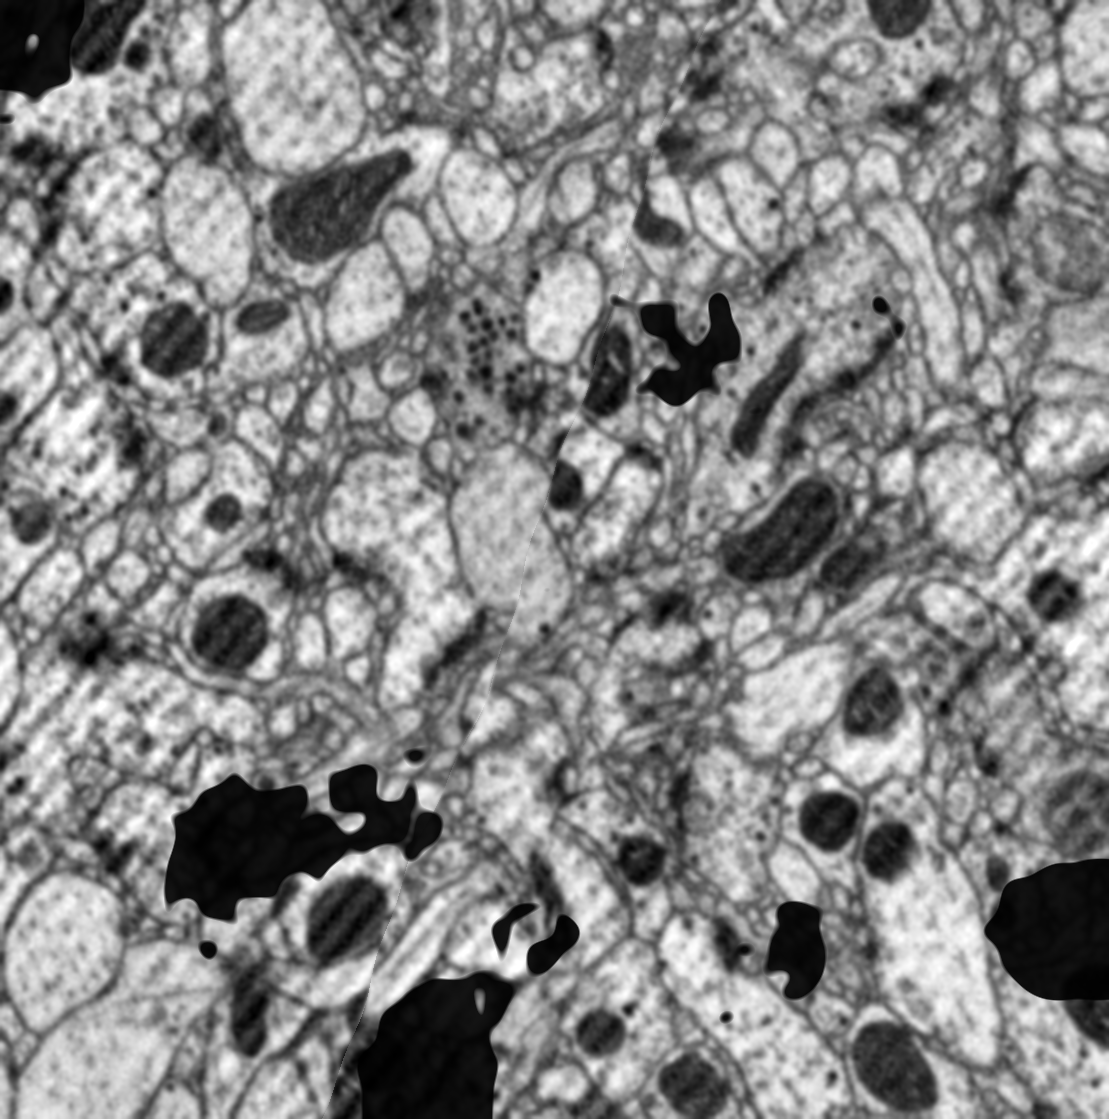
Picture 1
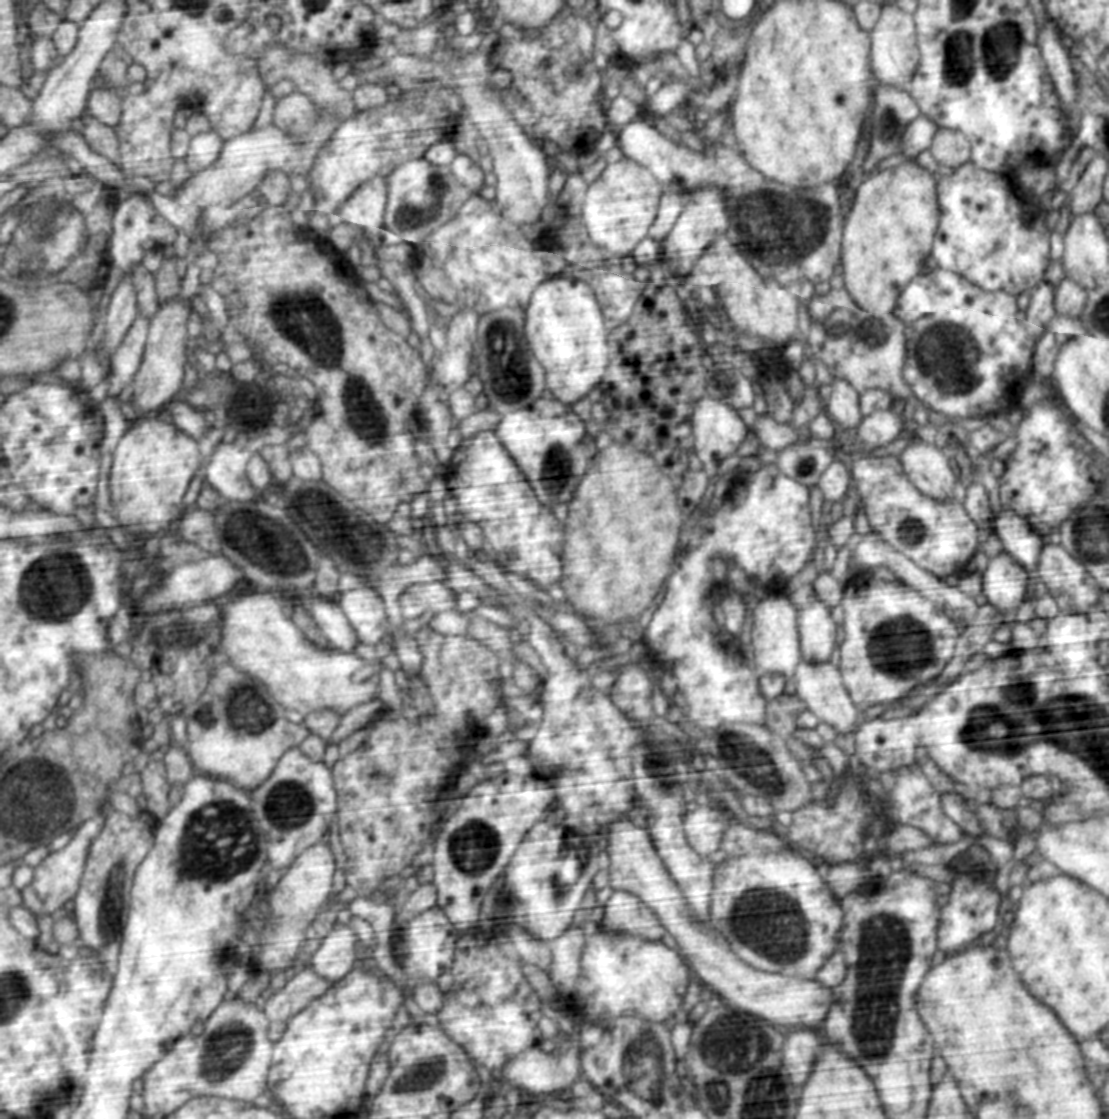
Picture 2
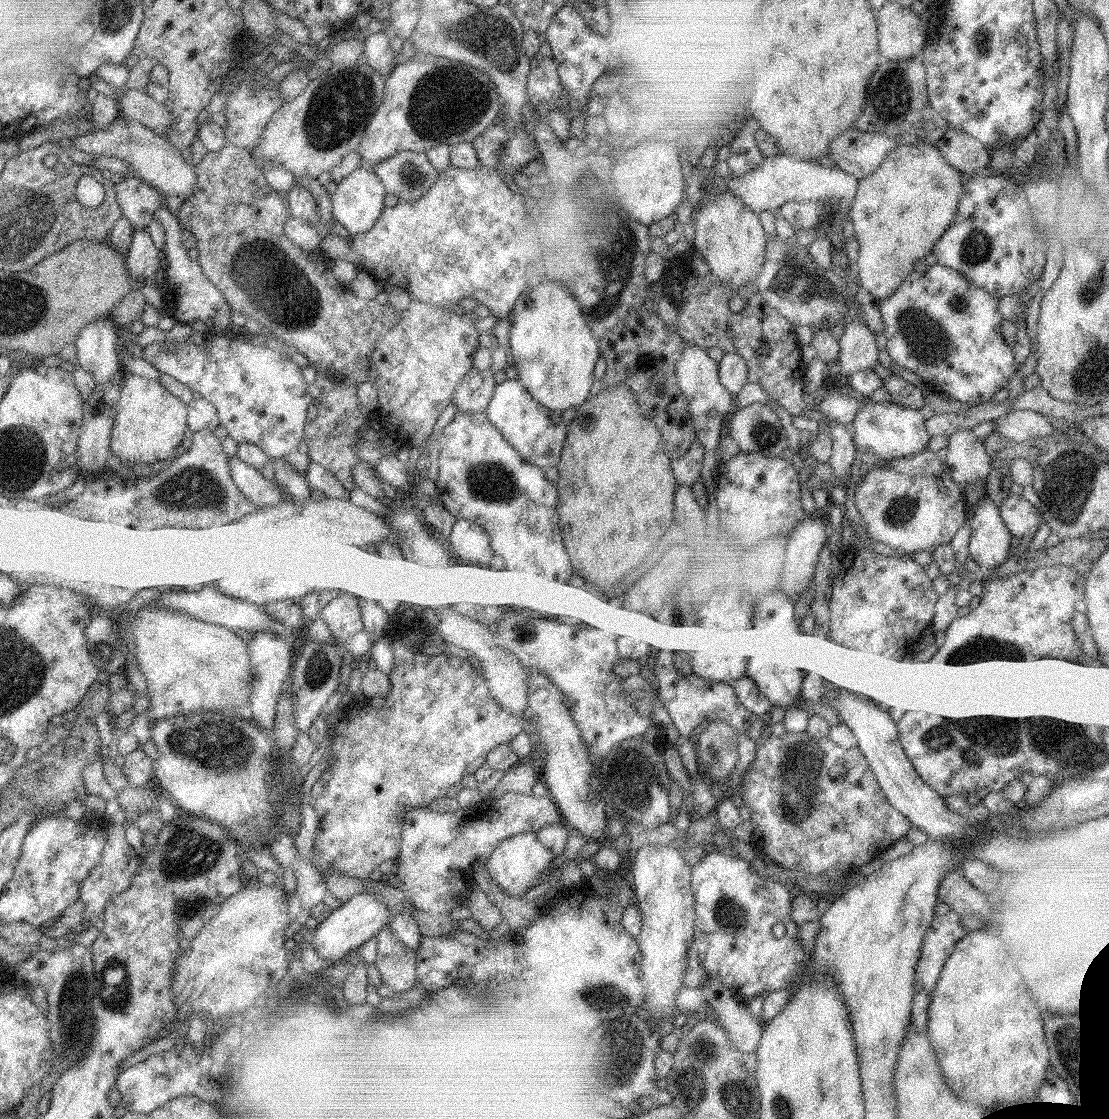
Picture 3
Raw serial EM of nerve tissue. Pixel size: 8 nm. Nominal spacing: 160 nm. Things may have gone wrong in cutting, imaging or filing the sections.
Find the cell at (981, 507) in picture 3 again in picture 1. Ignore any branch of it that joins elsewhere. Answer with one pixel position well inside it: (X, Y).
(128, 573)

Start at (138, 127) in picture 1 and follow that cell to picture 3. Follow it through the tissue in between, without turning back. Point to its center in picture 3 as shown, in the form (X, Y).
(960, 150)

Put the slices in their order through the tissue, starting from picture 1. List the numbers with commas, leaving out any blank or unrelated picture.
1, 2, 3

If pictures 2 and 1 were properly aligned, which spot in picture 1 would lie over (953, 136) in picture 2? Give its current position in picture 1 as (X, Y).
(144, 123)

